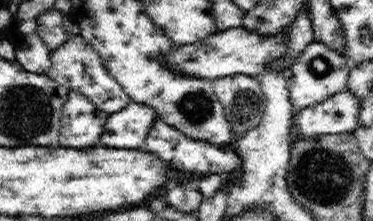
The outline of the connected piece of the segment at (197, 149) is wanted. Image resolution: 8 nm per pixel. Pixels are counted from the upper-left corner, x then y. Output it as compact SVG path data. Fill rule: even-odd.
M161 120L153 123L153 127L151 127L151 131L149 131L147 139L145 139L143 148L150 153L156 153L172 170L196 175L198 179L211 174L225 177L239 173L243 169L243 162L237 156L235 149L229 149L229 146L226 149L222 149L221 147L213 146L206 142L190 139L183 133L180 133L175 127L170 127Z

